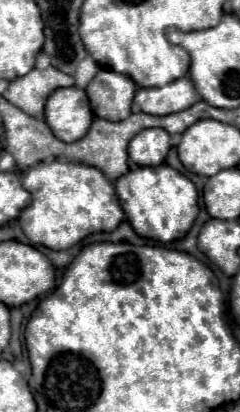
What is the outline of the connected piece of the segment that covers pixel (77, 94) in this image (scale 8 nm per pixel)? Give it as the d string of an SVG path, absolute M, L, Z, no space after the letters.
M75 86L57 88L45 104L45 122L63 142L75 142L85 136L93 122L93 112L85 90Z

